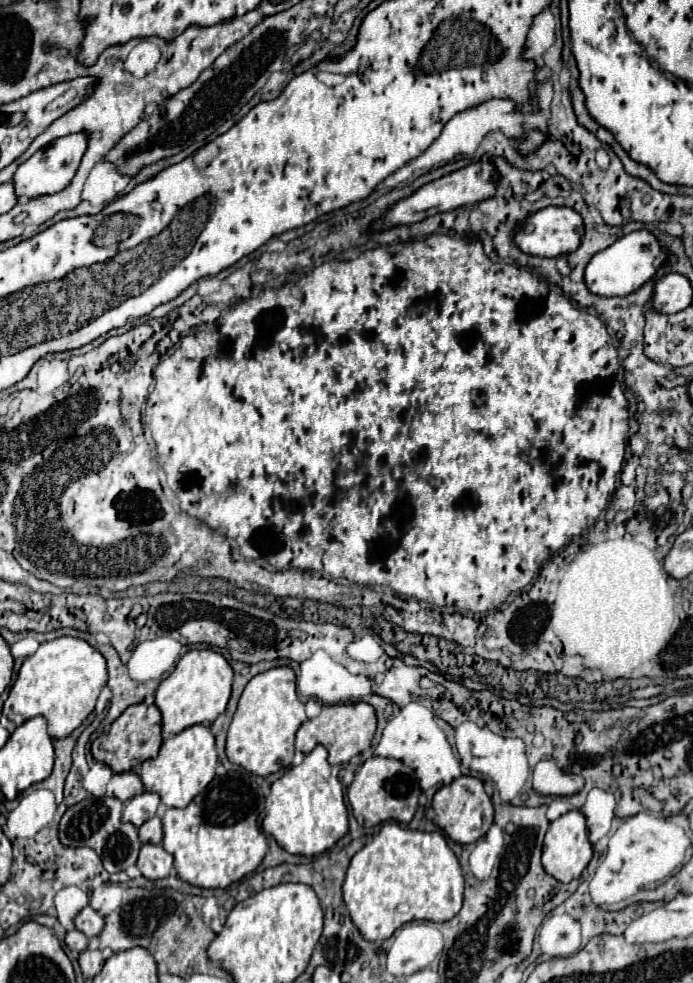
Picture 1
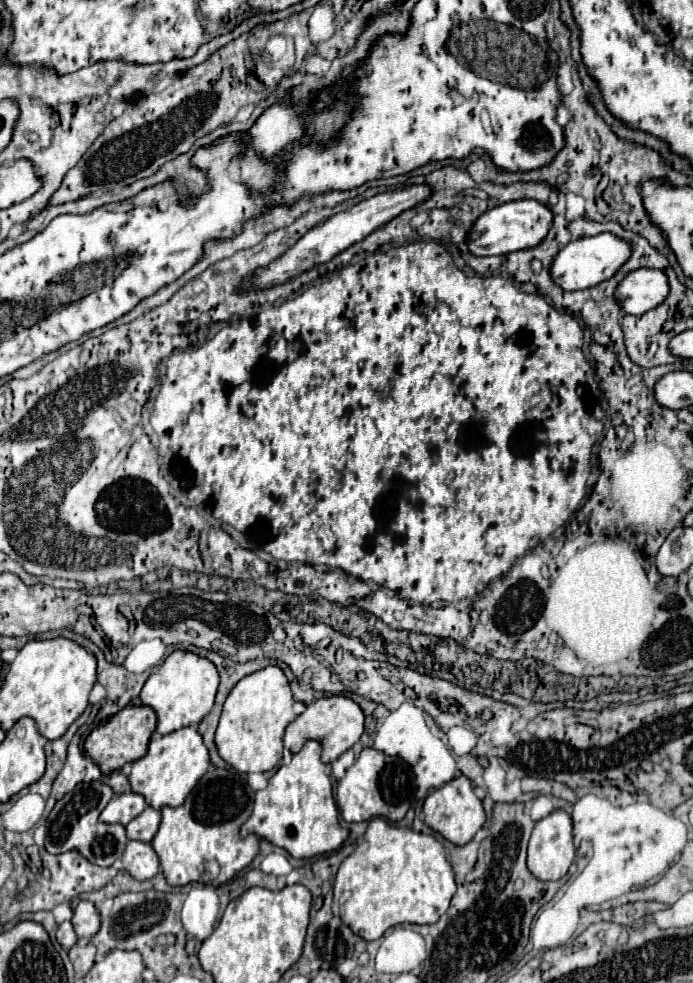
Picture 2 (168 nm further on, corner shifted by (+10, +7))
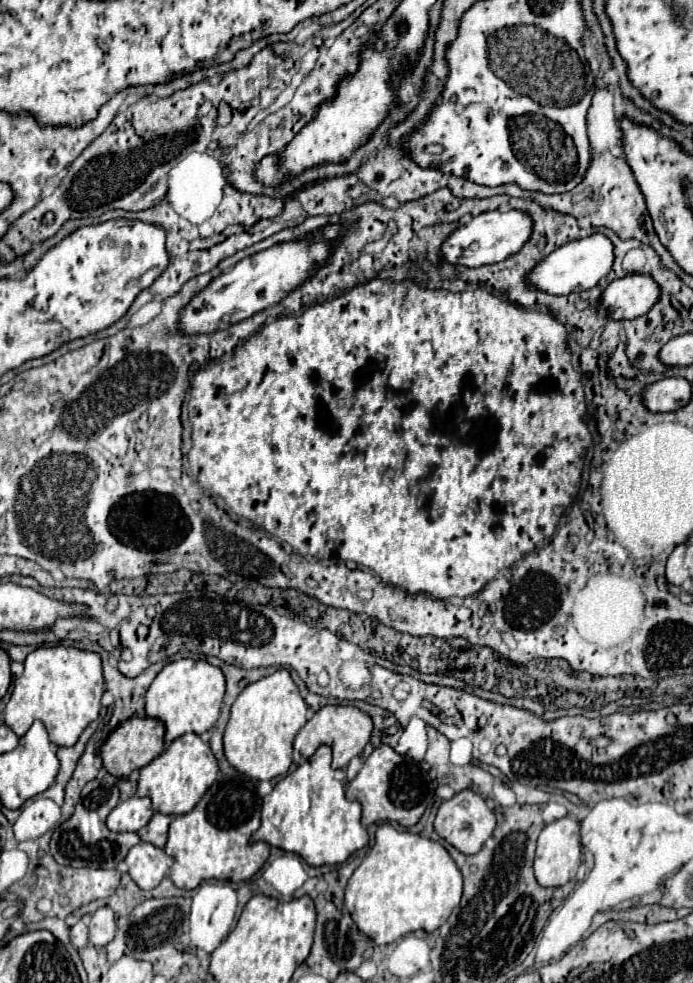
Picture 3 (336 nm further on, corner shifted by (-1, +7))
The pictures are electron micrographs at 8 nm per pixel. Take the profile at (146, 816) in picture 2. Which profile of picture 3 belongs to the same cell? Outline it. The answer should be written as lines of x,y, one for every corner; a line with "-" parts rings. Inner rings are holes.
155,813
155,815
151,817
151,821
147,823
147,827
143,827
143,829
139,831
141,841
151,843
151,845
155,845
155,847
165,847
169,823
171,823
171,817
169,817
169,815

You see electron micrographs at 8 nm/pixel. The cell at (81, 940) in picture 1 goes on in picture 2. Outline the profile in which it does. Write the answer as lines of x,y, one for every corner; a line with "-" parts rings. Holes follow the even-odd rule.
64,921
64,923
58,927
58,931
56,931
56,939
58,939
58,943
60,943
66,951
78,941
78,935
74,933
74,927
72,927
70,921

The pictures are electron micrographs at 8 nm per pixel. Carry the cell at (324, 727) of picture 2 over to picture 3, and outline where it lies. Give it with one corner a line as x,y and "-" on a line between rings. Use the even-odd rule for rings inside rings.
327,705
319,709
313,719
309,719
303,729
295,737
295,751
303,757
311,757
321,745
329,745
333,749
333,769
347,767
349,761
361,755
363,747
367,745
373,731
373,721
369,715
359,711
357,707
343,707
343,705

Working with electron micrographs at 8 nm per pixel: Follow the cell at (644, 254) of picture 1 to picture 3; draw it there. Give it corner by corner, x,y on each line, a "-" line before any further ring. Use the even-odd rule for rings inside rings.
593,233
585,239
569,241
561,247
557,247
553,253
543,257
527,275
525,275
525,285
535,291
543,291
549,295
569,295
573,291
585,291
591,289
603,279
613,265
613,245
611,241
601,235

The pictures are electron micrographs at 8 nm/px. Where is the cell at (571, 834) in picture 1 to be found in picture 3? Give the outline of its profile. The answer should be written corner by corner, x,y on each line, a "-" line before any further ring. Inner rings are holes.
563,817
557,819
541,831
537,839
537,851
535,851
535,877
541,887
561,887
569,879
575,877
577,867
581,865
581,839
579,839
579,821
575,817

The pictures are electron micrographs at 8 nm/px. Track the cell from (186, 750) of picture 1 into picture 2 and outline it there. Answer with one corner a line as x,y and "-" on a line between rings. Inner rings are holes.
190,725
190,727
182,727
178,731
172,731
168,735
154,733
152,739
150,739
150,745
148,745
148,753
142,759
136,759
132,763
132,773
130,773
128,781
132,785
132,791
144,795
144,799
150,807
154,807
154,809
162,809
164,805
178,807
180,803
184,803
186,795
194,789
198,779
206,773
208,765
210,765
210,755
208,755
208,749
206,749
204,741
202,741
202,735
196,731
196,727

